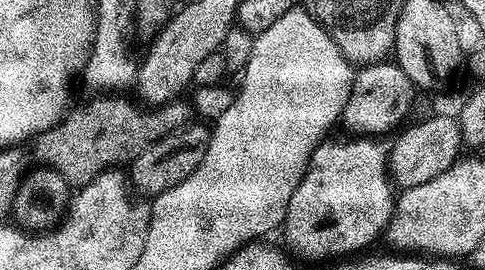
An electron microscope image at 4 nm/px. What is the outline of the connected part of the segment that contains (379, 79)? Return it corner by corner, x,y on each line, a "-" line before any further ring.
394,62
364,64
353,78
349,102
345,102
343,107
342,127
347,127
351,131
348,133
359,138
383,138
386,132
394,133
408,119
406,116
411,112
411,103
414,102
415,95
417,95
415,84
409,82
409,74
405,74
405,70
401,70
399,64

